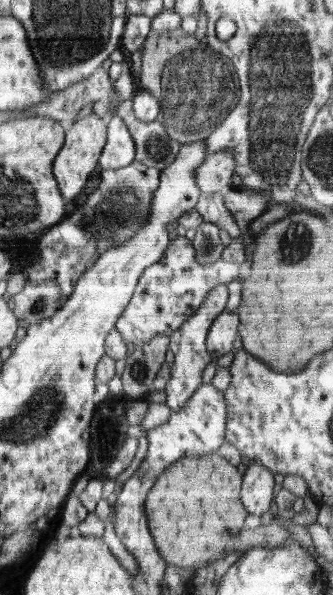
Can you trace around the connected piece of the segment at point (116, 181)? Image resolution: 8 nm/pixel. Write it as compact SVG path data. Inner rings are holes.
M136 160L132 161L124 168L102 170L101 182L98 188L90 194L88 202L78 208L78 212L70 212L70 216L65 216L62 221L50 230L40 239L41 260L25 271L28 282L39 284L50 278L55 278L59 283L59 288L63 293L63 304L72 295L77 281L82 273L105 252L108 248L115 248L118 244L126 242L131 238L138 228L145 226L145 219L148 217L152 204L154 191L158 188L161 171L154 167L147 167Z

